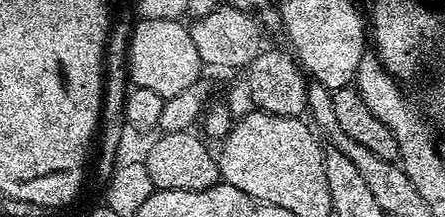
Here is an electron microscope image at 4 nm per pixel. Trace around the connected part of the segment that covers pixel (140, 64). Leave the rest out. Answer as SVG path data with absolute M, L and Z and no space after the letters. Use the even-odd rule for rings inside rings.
M143 17L135 25L131 33L131 46L127 49L127 69L131 72L131 85L145 91L157 91L164 99L173 95L181 95L185 87L193 87L195 81L200 80L201 71L205 66L201 55L197 55L197 47L193 44L190 28L179 19L149 19Z

